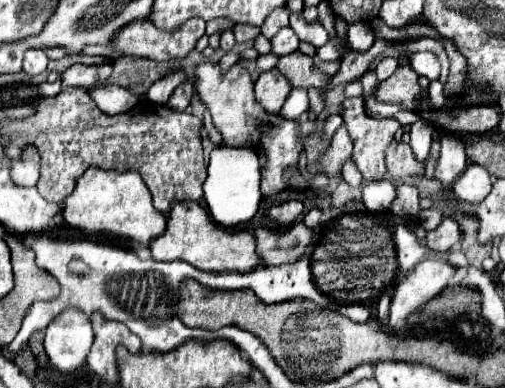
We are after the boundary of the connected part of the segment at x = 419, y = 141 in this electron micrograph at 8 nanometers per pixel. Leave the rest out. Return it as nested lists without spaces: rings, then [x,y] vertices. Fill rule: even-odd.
[[[424,119],[416,121],[412,127],[410,127],[410,147],[416,155],[416,159],[420,163],[426,165],[428,157],[430,157],[430,143],[432,143],[432,125]]]

